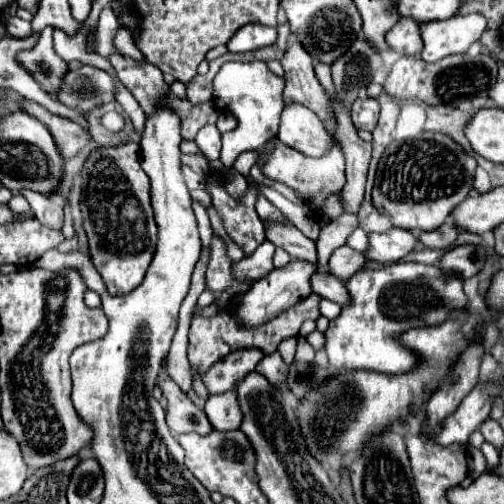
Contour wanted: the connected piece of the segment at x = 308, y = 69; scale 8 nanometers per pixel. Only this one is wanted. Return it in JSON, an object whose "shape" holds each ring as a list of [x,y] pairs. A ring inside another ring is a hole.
{"shape":[[[295,40],[279,58],[283,70],[285,70],[285,102],[295,100],[293,104],[305,104],[313,108],[313,112],[323,120],[325,128],[333,136],[333,118],[331,118],[331,106],[325,96],[323,86],[315,78],[313,72],[313,58],[305,48],[301,48],[301,42]]]}

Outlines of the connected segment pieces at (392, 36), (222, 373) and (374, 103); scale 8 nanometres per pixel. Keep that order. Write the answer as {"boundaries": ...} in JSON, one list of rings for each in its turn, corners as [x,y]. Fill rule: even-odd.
{"boundaries":[[[[401,18],[389,32],[387,32],[387,46],[393,52],[405,56],[417,56],[423,48],[419,36],[419,24],[411,18]]],[[[241,348],[237,352],[231,352],[225,356],[225,360],[219,360],[213,364],[207,372],[201,374],[203,384],[207,386],[209,394],[221,394],[227,390],[233,390],[235,384],[251,370],[255,370],[257,362],[265,354],[259,348]]],[[[364,94],[358,96],[352,106],[352,121],[357,130],[373,130],[377,126],[380,106],[377,99]]]]}

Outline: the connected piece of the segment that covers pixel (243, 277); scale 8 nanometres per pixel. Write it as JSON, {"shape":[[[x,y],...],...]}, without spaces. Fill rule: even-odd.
{"shape":[[[265,240],[251,258],[243,258],[233,264],[233,278],[241,284],[251,284],[273,270],[273,252],[275,246]]]}

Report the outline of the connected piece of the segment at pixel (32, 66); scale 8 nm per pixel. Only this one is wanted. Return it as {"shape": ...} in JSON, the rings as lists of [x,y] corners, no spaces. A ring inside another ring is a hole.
{"shape":[[[53,26],[45,28],[35,50],[17,54],[17,60],[33,74],[33,78],[41,84],[45,92],[51,92],[53,88],[57,88],[61,84],[61,76],[67,72],[67,62],[63,62],[51,50],[53,32],[55,32]]]}

